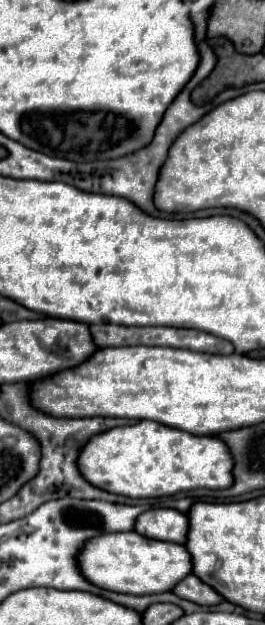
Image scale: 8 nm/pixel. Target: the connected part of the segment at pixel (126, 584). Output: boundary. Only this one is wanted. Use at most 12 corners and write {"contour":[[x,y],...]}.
{"contour":[[138,532],[84,542],[80,572],[122,594],[172,590],[192,572],[182,544]]}

